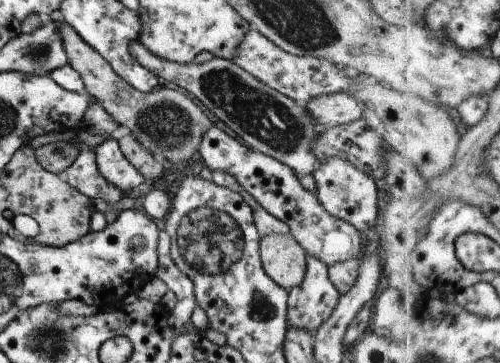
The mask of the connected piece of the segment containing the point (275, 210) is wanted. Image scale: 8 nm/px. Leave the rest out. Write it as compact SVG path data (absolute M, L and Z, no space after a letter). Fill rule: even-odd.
M214 125L203 134L198 152L205 166L212 172L219 170L232 175L267 213L286 223L290 227L290 233L307 255L318 257L328 267L361 255L363 235L347 221L327 213L316 193L305 190L296 173L288 165L243 146L237 139L230 137Z

